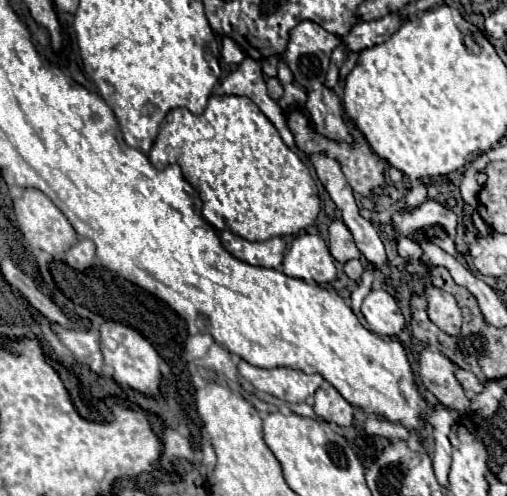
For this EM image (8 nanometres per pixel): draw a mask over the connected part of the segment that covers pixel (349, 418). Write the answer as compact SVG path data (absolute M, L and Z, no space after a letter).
M323 383L315 393L315 414L327 423L337 423L339 427L349 427L353 423L353 407L341 397L341 393Z

